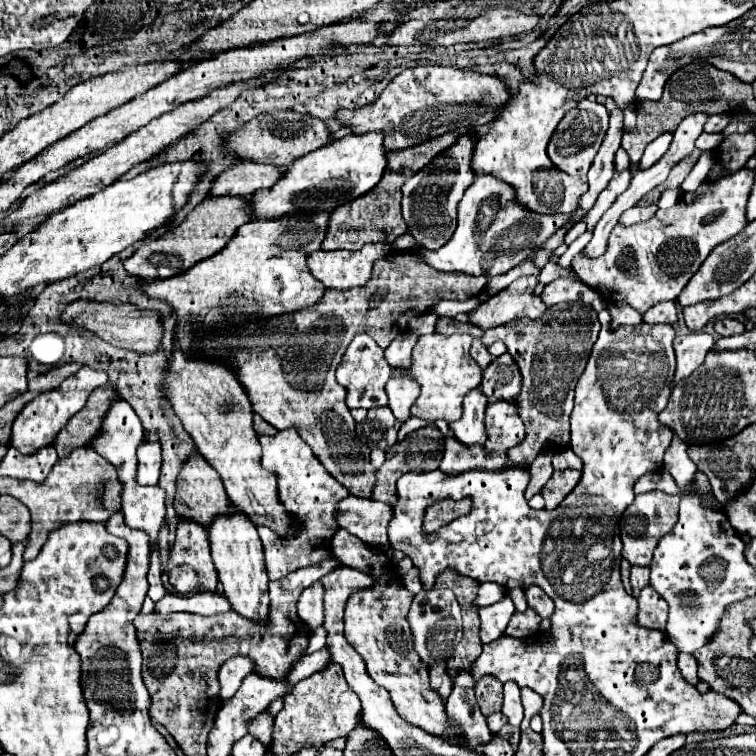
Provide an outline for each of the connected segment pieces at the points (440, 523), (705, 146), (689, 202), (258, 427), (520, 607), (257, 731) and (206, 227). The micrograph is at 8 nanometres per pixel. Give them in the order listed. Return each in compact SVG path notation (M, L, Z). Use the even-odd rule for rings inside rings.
M444 499L444 501L438 501L436 505L432 505L428 511L426 511L426 517L424 517L424 531L426 533L434 533L436 529L448 525L452 519L460 517L462 513L468 513L470 511L470 499L462 499L462 501L452 501L452 499Z
M702 133L696 140L695 146L702 151L713 151L717 150L723 141L723 136L721 133Z
M740 169L720 181L704 181L696 191L684 193L674 207L658 209L648 221L630 227L618 223L610 233L606 253L596 259L578 253L572 259L572 271L608 303L626 301L638 313L646 313L660 301L676 301L710 251L746 227L746 201L752 183L754 171ZM704 217L714 219L704 223Z
M254 415L254 431L258 433L258 435L274 435L274 433L278 433L278 429L274 429L270 423L266 423L262 417L258 417L258 415Z
M514 588L508 591L509 597L512 599L517 612L524 612L528 609L528 604L524 595L524 590L520 588Z
M262 713L250 723L248 731L268 747L270 741L272 741L272 727L274 727L274 719L268 713Z
M208 197L192 213L188 213L188 217L184 219L184 223L180 227L176 227L176 229L168 231L166 235L158 237L156 241L150 241L144 247L140 247L130 259L124 261L124 267L128 273L138 275L146 281L168 279L168 277L180 275L186 269L190 269L192 265L196 265L198 261L212 257L214 253L220 253L222 247L226 247L226 243L230 243L230 237L234 237L238 227L242 227L244 223L252 221L252 219L254 219L254 215L252 215L250 203L246 199L242 199L242 197Z

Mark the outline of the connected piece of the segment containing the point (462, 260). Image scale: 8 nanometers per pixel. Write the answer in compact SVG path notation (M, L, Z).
M480 175L466 189L462 201L458 203L458 227L452 239L436 251L414 245L410 253L422 257L426 265L438 271L496 277L508 273L512 267L532 257L532 253L568 219L570 215L540 215L522 209L522 205L514 201L514 191L510 185L498 181L492 175Z

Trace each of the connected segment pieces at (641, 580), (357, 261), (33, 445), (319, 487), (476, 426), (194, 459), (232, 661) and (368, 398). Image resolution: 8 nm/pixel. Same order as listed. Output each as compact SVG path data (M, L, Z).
M632 567L632 573L630 573L630 585L632 585L632 589L640 591L648 583L650 583L650 569L648 567Z
M388 243L364 245L360 251L318 251L308 257L308 267L324 287L350 289L364 285L370 279L372 263L388 253Z
M82 367L76 375L68 377L66 381L62 381L62 385L34 397L22 411L20 415L16 417L14 421L14 427L12 427L12 439L10 439L10 445L16 447L20 453L24 455L32 455L36 453L38 449L46 447L46 445L52 445L56 435L60 433L60 429L64 429L64 425L78 413L84 409L86 401L88 401L88 395L106 385L108 383L108 375L104 371L98 371L98 369L92 369L92 367Z
M284 429L274 437L260 437L260 445L264 449L262 467L278 475L280 503L302 521L300 529L294 529L294 533L284 539L270 529L258 527L258 535L264 545L268 577L270 581L276 581L286 577L294 569L320 563L330 555L330 541L332 535L338 531L334 509L350 493L322 467L318 457L312 453L312 449L306 445L296 429Z
M474 389L464 399L464 415L462 419L448 423L452 435L462 441L462 445L484 445L486 443L486 425L484 425L484 413L486 413L488 399L482 397L480 389Z
M194 453L180 469L178 489L176 489L176 499L174 499L174 509L178 517L190 517L192 521L198 521L198 525L208 527L218 515L228 515L230 513L228 507L230 507L230 501L224 491L220 475L202 455Z
M244 656L230 658L218 672L218 682L222 701L228 701L240 687L242 679L248 677L252 671L252 661Z
M366 333L356 335L354 341L348 345L348 349L336 369L336 381L346 389L346 405L350 409L354 409L354 407L372 409L372 407L388 405L384 385L390 379L390 371L392 371L392 367L384 359L384 349L380 349L376 345L376 341Z

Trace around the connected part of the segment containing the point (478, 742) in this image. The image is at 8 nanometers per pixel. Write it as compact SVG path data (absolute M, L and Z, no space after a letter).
M458 671L454 689L446 699L446 711L448 717L466 733L466 741L462 743L462 747L466 747L468 751L480 751L482 743L490 741L492 733L486 725L486 717L476 703L474 679L468 671Z

